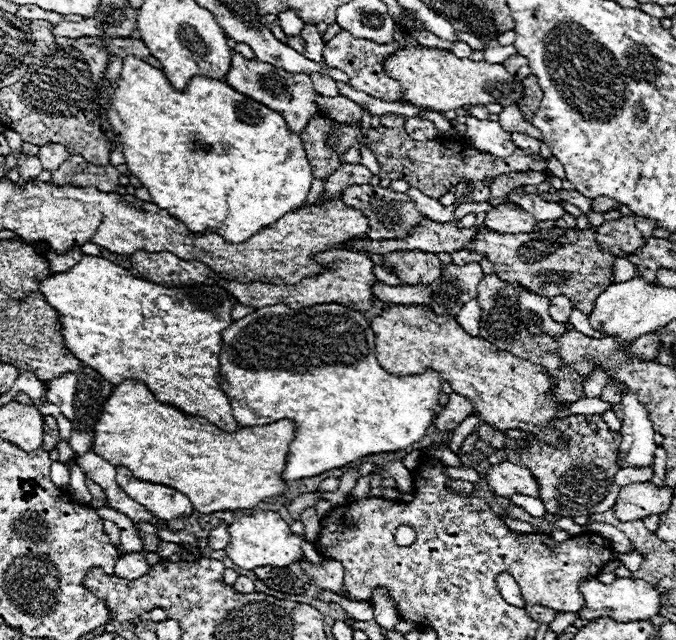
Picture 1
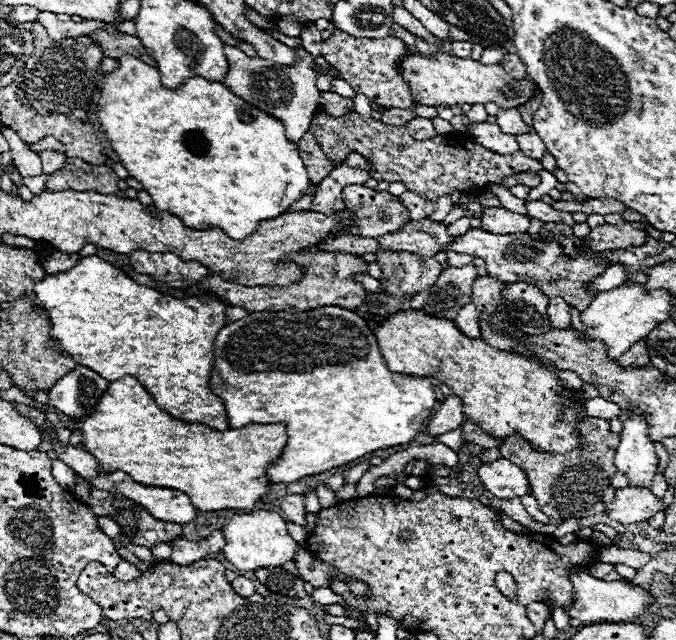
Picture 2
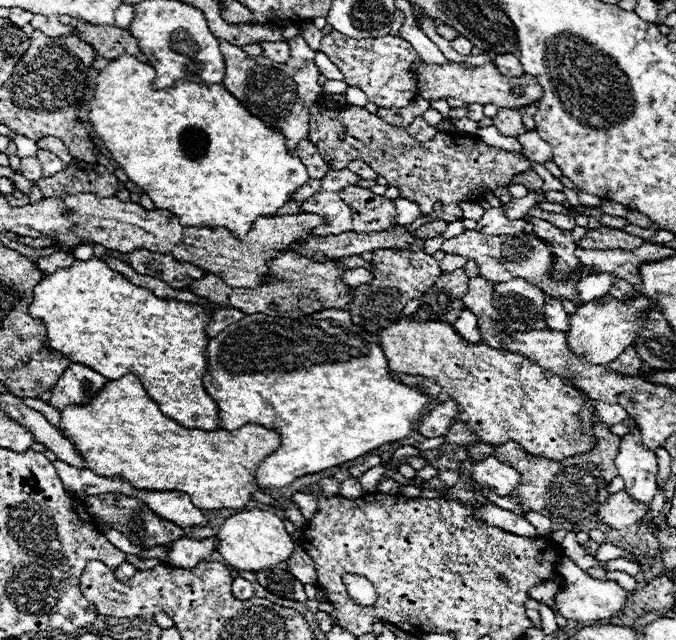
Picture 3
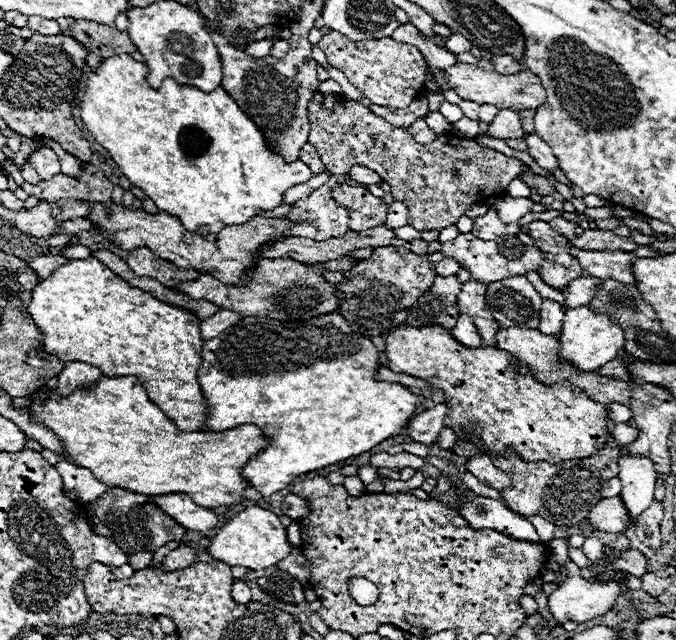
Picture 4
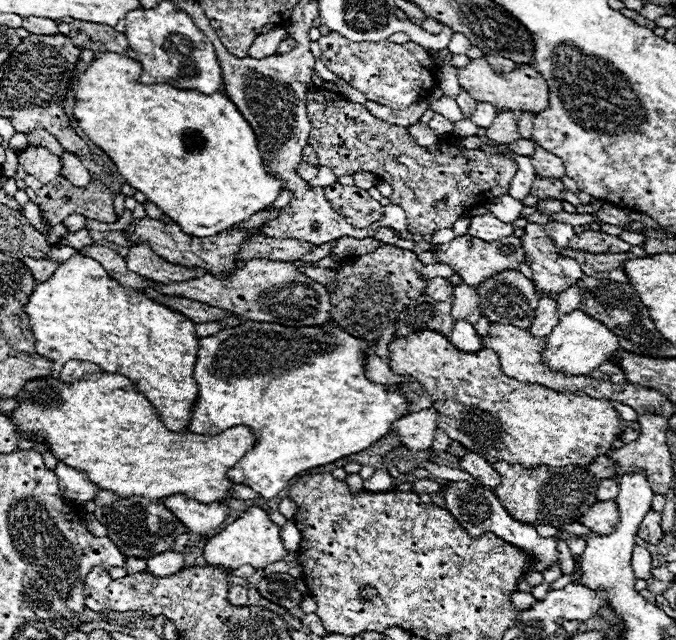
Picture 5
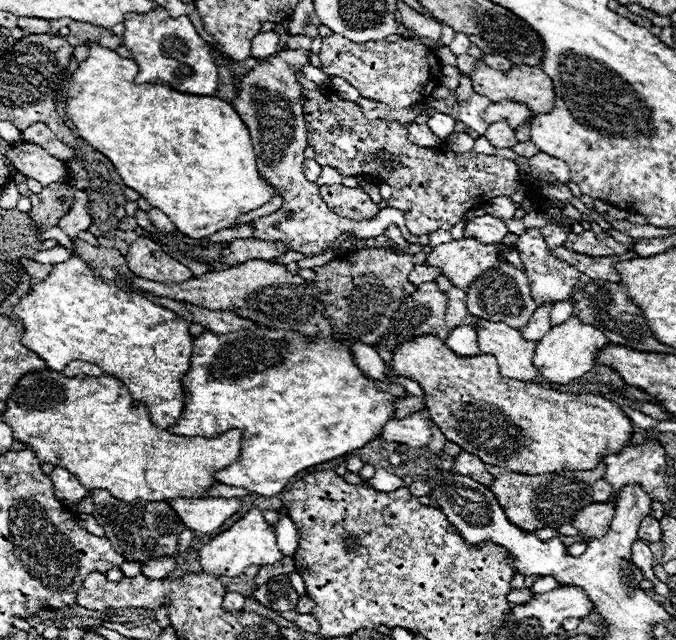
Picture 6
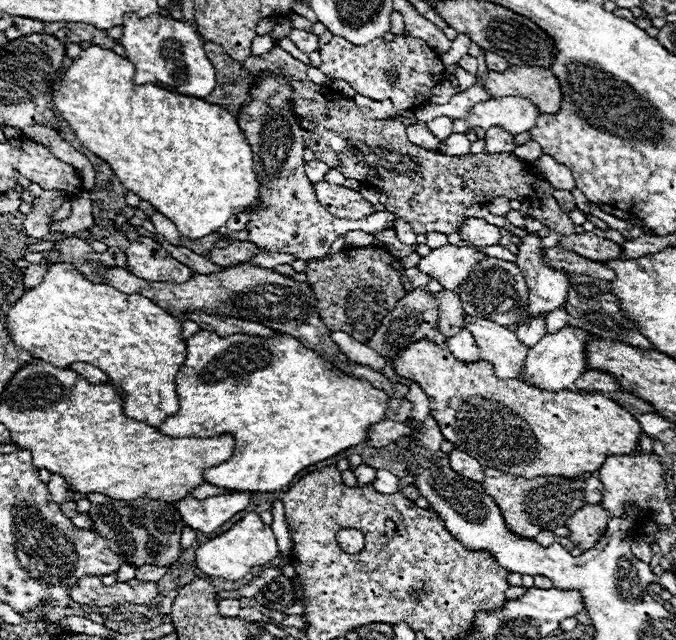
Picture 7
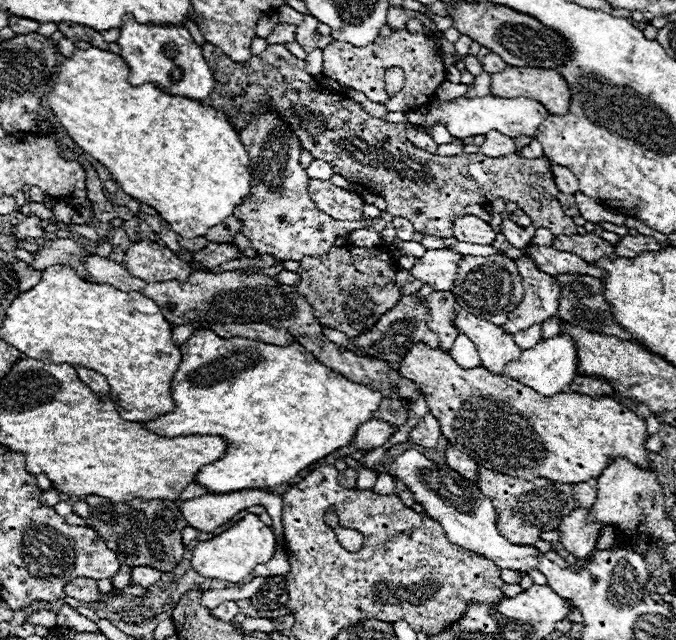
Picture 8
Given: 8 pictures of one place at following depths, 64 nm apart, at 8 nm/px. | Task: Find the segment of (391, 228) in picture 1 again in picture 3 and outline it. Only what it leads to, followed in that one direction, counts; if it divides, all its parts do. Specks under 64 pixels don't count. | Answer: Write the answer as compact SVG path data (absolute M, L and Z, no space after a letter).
M346 186L338 192L340 200L352 210L352 230L354 232L378 232L394 226L394 202L372 194L368 188Z

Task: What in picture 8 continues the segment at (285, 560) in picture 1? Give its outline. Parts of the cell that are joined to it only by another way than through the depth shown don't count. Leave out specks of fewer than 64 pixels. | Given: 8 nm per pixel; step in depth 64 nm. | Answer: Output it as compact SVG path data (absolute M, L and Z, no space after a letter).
M246 514L240 522L236 522L226 532L198 542L192 550L192 568L204 576L204 578L218 578L226 582L240 582L248 574L252 574L254 566L264 564L272 558L276 550L276 538L272 534L272 528L268 528L256 514Z

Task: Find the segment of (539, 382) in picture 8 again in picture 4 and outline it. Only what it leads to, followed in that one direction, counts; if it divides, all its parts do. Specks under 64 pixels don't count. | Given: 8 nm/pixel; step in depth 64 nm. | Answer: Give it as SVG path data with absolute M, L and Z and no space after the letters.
M586 306L568 310L564 314L562 330L556 334L556 338L558 338L558 346L560 346L558 360L572 364L574 368L578 368L582 372L592 372L592 370L604 366L606 362L610 362L616 356L620 356L622 354L622 348L624 348L622 330L616 324L612 324L608 316L594 314Z

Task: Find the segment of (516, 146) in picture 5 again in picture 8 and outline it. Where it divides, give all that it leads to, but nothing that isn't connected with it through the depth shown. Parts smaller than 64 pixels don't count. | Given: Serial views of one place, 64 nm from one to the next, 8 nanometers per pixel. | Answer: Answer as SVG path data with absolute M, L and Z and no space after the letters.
M532 140L532 142L528 144L528 148L520 150L518 154L522 154L522 156L528 158L528 160L532 160L532 158L542 158L542 156L544 156L544 152L542 152L542 144L540 144L538 140Z

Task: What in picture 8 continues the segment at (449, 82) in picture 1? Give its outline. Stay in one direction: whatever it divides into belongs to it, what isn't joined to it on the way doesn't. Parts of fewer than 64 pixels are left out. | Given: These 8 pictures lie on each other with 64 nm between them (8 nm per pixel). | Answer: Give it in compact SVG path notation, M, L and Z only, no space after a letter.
M506 66L504 72L492 74L490 90L498 98L536 98L536 102L544 102L544 106L558 116L568 114L572 102L568 82L558 70L546 68Z

